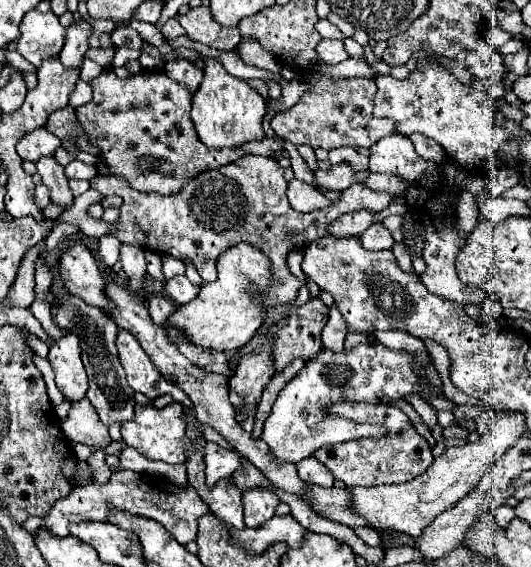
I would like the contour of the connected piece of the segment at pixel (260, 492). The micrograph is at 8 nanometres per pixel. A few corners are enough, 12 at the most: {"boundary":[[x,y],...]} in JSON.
{"boundary":[[267,489],[243,491],[245,525],[259,527],[275,515],[279,497]]}

